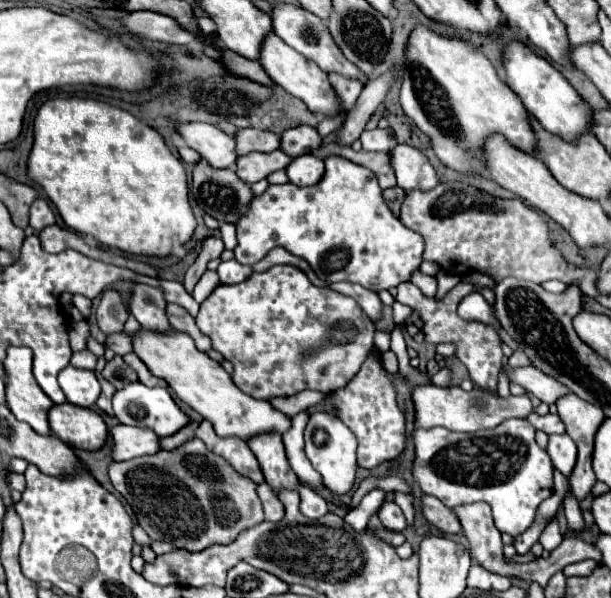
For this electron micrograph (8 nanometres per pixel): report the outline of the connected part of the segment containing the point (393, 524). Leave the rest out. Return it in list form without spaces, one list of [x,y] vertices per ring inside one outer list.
[[[385,502],[379,510],[379,520],[381,524],[387,528],[387,530],[393,530],[393,532],[403,532],[407,522],[405,522],[405,516],[401,512],[401,508],[395,504],[395,502]]]

